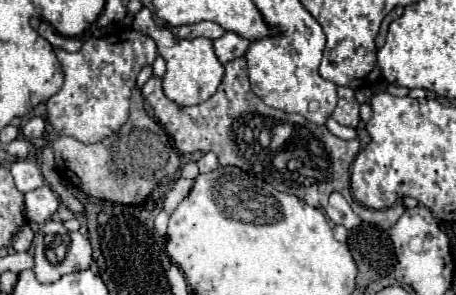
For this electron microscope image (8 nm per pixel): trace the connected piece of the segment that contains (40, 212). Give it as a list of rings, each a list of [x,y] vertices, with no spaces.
[[[42,185],[26,193],[24,199],[26,199],[26,219],[30,223],[44,223],[46,219],[52,217],[52,213],[56,213],[60,205],[60,199],[48,185]]]

